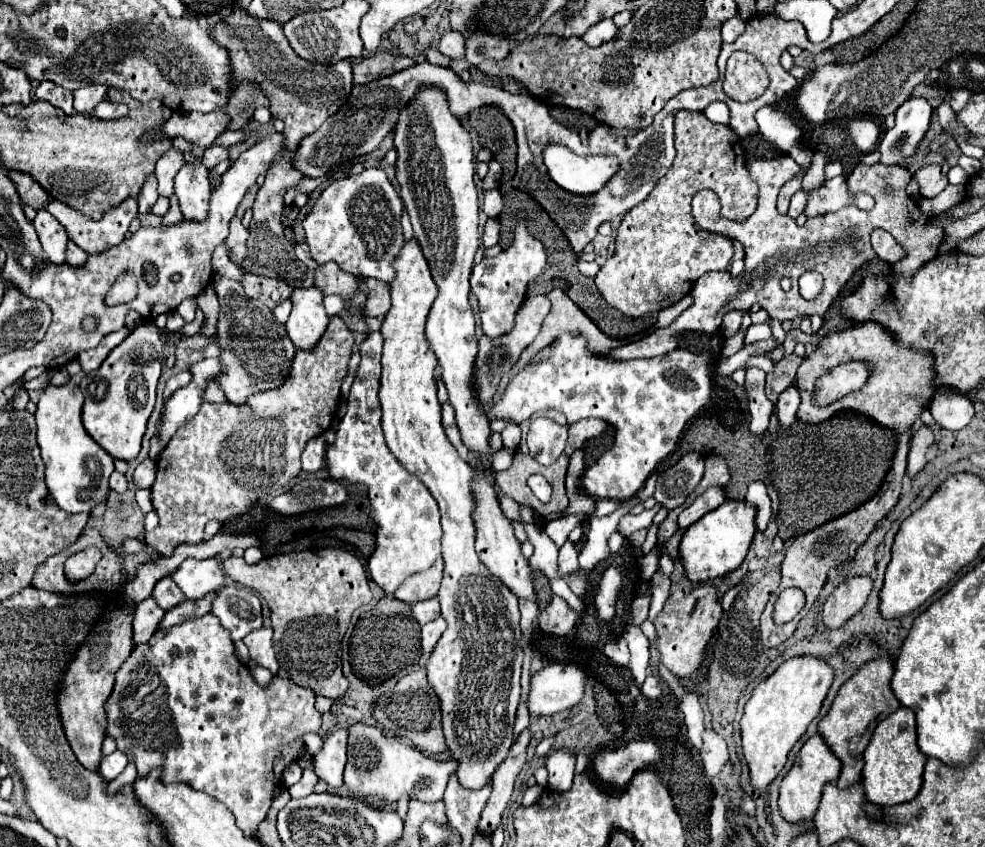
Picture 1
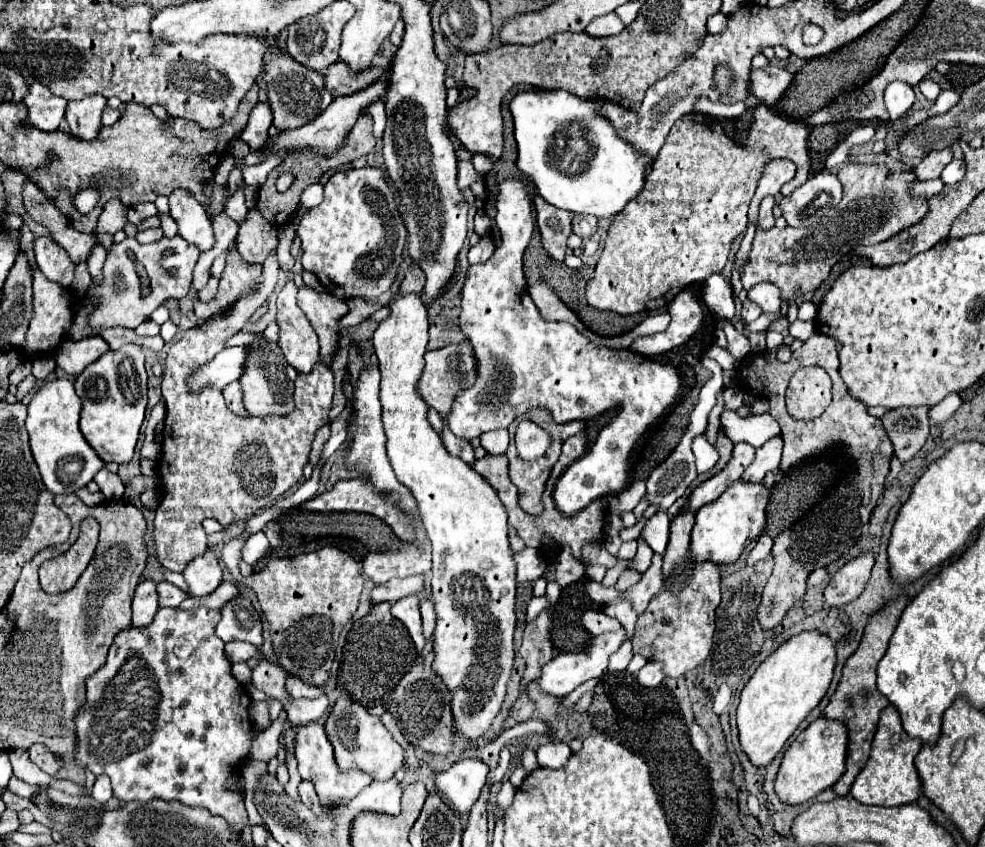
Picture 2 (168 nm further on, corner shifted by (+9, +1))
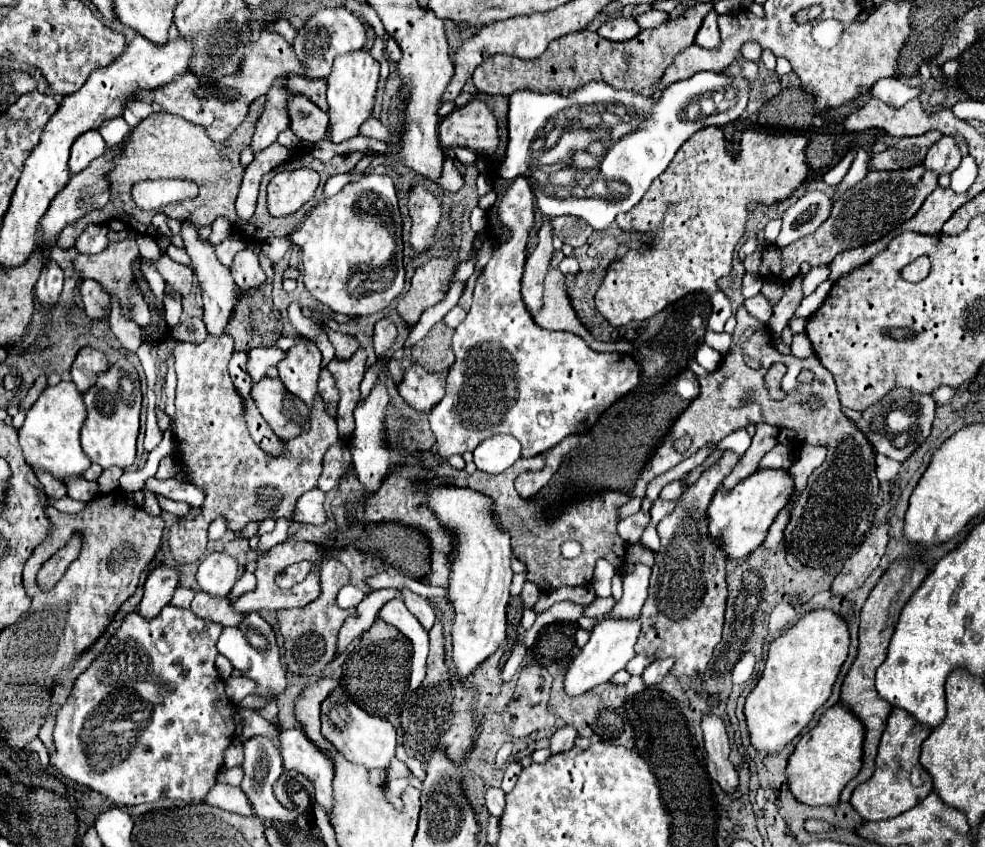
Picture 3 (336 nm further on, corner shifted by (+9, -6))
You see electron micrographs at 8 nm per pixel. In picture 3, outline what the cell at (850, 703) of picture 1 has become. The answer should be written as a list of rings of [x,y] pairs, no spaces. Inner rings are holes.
[[[895,561],[887,573],[879,579],[879,583],[875,585],[875,589],[871,591],[869,599],[865,601],[863,605],[863,611],[861,611],[861,625],[859,625],[859,653],[857,653],[857,659],[855,663],[851,665],[849,673],[845,675],[843,679],[843,685],[841,685],[841,703],[863,723],[865,727],[865,741],[863,741],[863,767],[861,771],[857,773],[857,777],[853,777],[843,793],[841,793],[841,801],[849,801],[851,799],[851,793],[853,789],[867,781],[871,775],[873,775],[873,769],[875,769],[875,755],[877,755],[877,747],[879,747],[879,741],[881,741],[881,735],[885,731],[885,725],[887,725],[887,715],[891,711],[891,705],[887,705],[887,701],[883,701],[877,691],[875,691],[875,671],[877,667],[885,661],[887,657],[887,647],[889,647],[889,639],[893,635],[893,629],[897,625],[897,619],[899,619],[899,613],[901,609],[905,607],[905,603],[909,601],[909,597],[919,589],[919,585],[923,583],[923,579],[927,577],[927,569],[923,563],[919,561]]]

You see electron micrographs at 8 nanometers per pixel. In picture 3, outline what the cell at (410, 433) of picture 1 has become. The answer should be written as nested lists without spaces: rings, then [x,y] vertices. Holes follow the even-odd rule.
[[[423,483],[425,505],[437,517],[439,525],[451,535],[449,553],[449,583],[447,595],[453,605],[453,649],[451,661],[459,679],[469,677],[483,661],[507,643],[507,603],[511,599],[509,587],[511,571],[511,537],[501,529],[493,513],[493,499],[471,487]]]

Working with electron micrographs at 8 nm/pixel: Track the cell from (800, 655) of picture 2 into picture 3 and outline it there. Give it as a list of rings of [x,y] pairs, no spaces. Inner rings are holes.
[[[811,611],[801,621],[797,621],[791,629],[787,629],[781,637],[777,637],[769,645],[769,657],[763,669],[763,675],[755,689],[749,693],[745,701],[745,721],[751,745],[759,753],[775,755],[779,753],[793,737],[801,733],[803,727],[813,719],[813,713],[829,699],[833,683],[841,671],[841,665],[847,659],[849,649],[849,629],[843,619],[839,619],[833,611]]]

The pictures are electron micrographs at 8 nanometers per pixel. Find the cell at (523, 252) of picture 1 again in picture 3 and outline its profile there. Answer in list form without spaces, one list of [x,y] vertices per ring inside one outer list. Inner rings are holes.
[[[517,177],[505,191],[497,211],[499,221],[509,231],[509,239],[493,253],[475,285],[469,315],[453,335],[455,363],[449,369],[447,393],[443,401],[429,413],[429,423],[437,437],[437,453],[443,457],[473,451],[481,441],[499,433],[509,433],[521,443],[521,457],[535,457],[557,445],[563,437],[591,429],[605,409],[609,409],[619,397],[631,393],[641,381],[639,365],[635,359],[631,359],[631,355],[597,353],[589,349],[577,335],[569,331],[547,331],[533,321],[521,297],[525,247],[529,231],[535,225],[533,209],[535,195],[529,179]]]

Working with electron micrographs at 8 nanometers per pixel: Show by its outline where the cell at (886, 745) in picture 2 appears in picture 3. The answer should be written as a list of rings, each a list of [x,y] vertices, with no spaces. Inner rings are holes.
[[[893,709],[889,719],[887,719],[887,727],[885,733],[881,737],[879,743],[879,751],[875,757],[875,773],[861,783],[851,797],[851,805],[853,809],[865,819],[865,821],[881,821],[881,819],[891,819],[901,815],[903,811],[909,811],[911,807],[915,807],[921,799],[925,799],[933,785],[931,785],[931,777],[927,775],[927,771],[919,765],[919,755],[921,755],[921,743],[927,739],[929,731],[921,725],[917,725],[903,709]],[[909,777],[923,777],[923,785],[913,785],[909,781]]]

